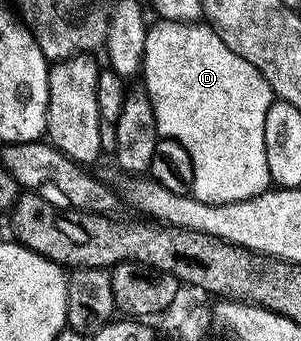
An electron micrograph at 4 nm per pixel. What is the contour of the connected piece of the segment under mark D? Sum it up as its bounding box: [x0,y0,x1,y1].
[141,20,275,204]

